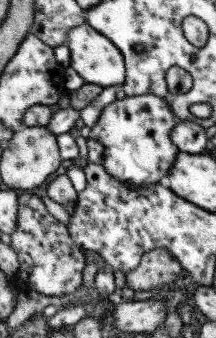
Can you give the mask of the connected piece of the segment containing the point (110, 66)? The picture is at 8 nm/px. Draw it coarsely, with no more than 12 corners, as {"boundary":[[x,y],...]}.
{"boundary":[[89,24],[66,32],[69,67],[88,84],[122,84],[123,56]]}

